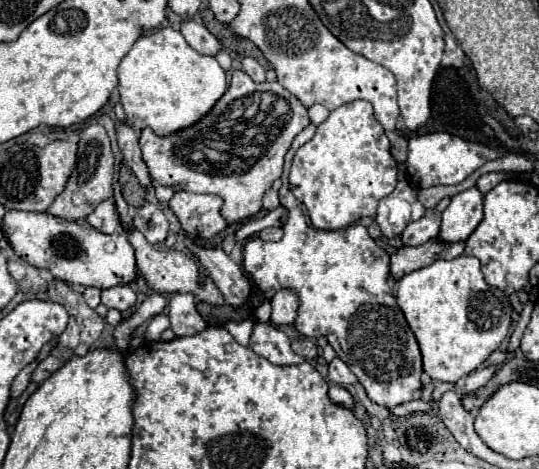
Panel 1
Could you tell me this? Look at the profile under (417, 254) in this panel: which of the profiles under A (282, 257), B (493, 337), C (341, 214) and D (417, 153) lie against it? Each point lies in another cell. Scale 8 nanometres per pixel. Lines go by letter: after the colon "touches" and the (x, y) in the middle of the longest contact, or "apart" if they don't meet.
A: touches (389, 270)
B: touches (430, 264)
C: apart
D: apart

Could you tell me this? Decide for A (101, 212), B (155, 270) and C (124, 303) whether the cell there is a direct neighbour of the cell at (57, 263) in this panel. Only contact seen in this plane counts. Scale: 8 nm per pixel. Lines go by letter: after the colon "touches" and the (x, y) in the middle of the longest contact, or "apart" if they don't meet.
A: touches (99, 230)
B: touches (133, 250)
C: touches (117, 284)

